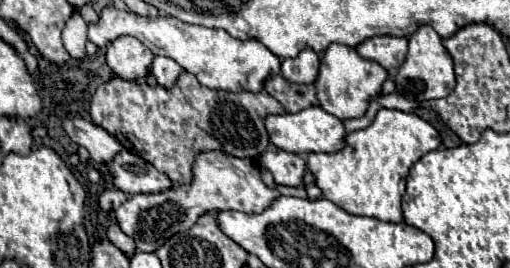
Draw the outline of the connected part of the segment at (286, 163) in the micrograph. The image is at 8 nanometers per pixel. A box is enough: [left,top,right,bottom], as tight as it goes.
[259,148,305,186]

